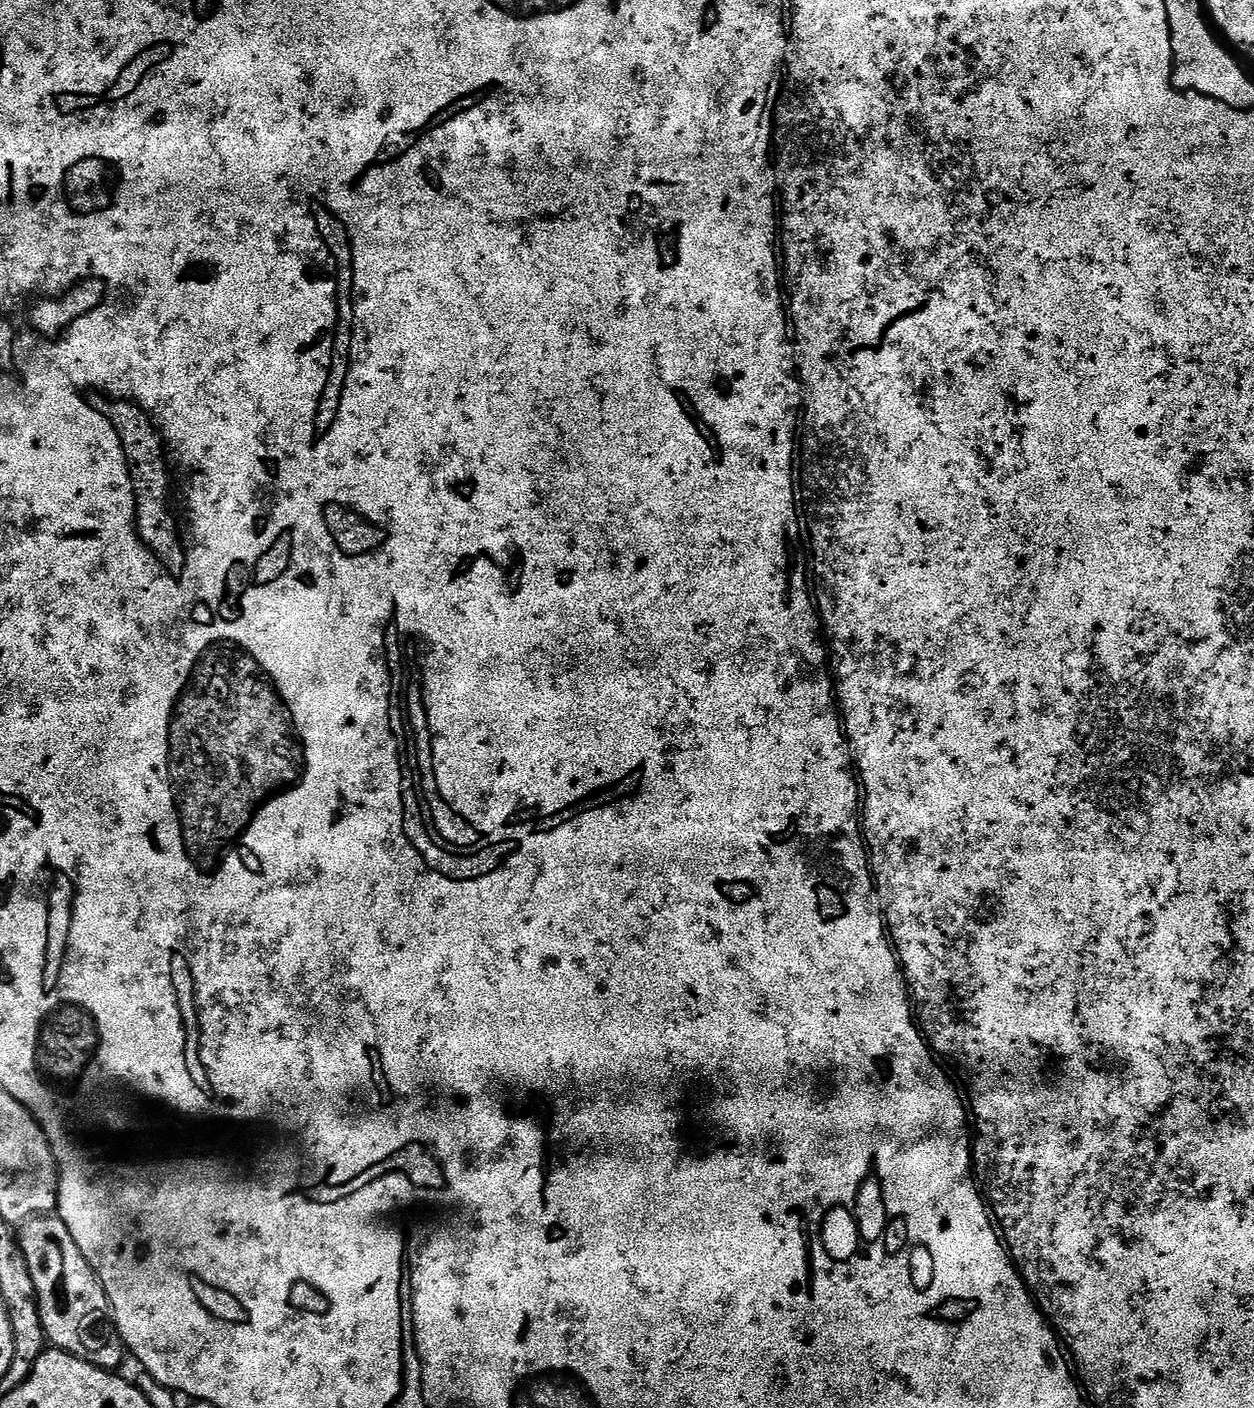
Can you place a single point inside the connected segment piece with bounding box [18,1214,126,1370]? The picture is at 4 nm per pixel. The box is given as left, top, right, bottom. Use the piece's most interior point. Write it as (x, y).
(74, 1308)

